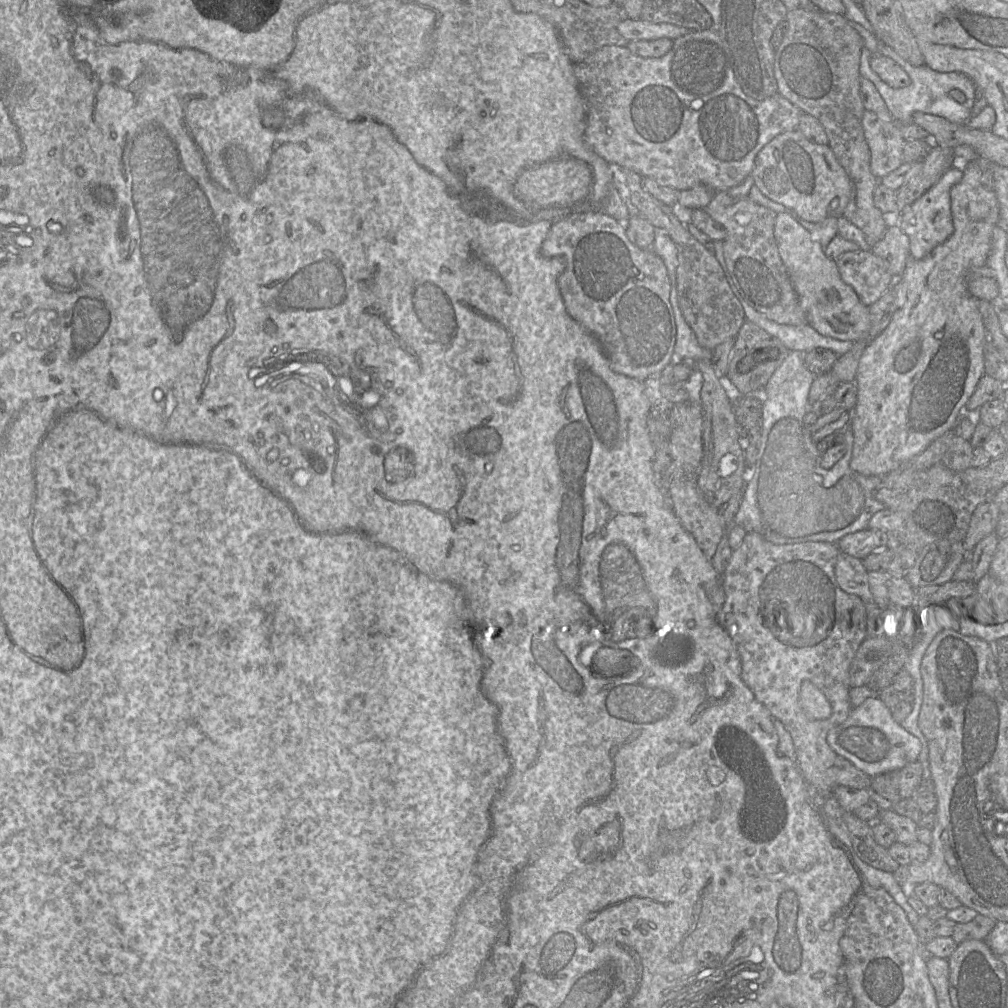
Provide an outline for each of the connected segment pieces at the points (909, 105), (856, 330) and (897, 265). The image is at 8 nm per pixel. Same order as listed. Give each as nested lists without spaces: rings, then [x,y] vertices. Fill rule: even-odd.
[[[880,41],[877,53],[893,59],[910,78],[910,84],[907,87],[890,87],[871,69],[870,59],[872,57],[872,53],[865,47],[862,49],[860,74],[863,78],[870,80],[875,85],[894,121],[899,124],[910,124],[912,123],[912,116],[914,112],[923,112],[925,114],[940,116],[956,124],[965,124],[965,122],[970,119],[969,116],[974,104],[976,86],[968,76],[959,72],[936,72],[925,65],[919,67],[913,66],[901,58],[892,48],[882,44]],[[951,90],[960,90],[965,96],[965,101],[963,103],[959,103],[953,99],[949,95]]]
[[[787,212],[776,215],[774,236],[808,324],[819,334],[837,340],[871,341],[868,307],[862,304],[853,288],[843,282],[835,261],[824,254],[824,248]]]
[[[889,225],[882,239],[870,247],[870,251],[887,264],[894,278],[899,278],[910,256],[910,241],[898,225]]]

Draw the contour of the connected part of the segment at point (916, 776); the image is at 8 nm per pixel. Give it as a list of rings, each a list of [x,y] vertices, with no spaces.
[[[914,761],[903,768],[872,777],[869,788],[894,803],[900,799],[910,798],[921,778],[921,765],[918,761]]]

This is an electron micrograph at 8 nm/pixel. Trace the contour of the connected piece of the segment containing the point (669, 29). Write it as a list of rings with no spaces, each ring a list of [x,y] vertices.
[[[627,18],[620,22],[617,30],[624,39],[624,43],[630,41],[654,41],[661,38],[675,40],[692,30],[668,23],[651,23],[641,19],[632,20]]]

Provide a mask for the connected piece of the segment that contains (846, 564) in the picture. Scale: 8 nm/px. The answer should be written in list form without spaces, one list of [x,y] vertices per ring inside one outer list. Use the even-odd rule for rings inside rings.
[[[839,553],[834,571],[836,582],[843,592],[858,598],[866,606],[870,606],[868,572],[863,567],[862,560]]]

